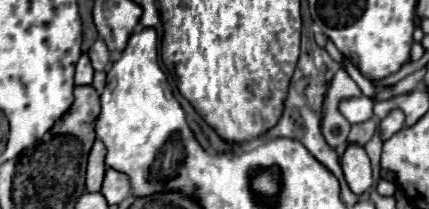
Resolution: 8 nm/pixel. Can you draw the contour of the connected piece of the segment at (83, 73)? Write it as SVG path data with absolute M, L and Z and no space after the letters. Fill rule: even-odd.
M82 54L76 64L76 84L92 84L94 68L90 64L88 54Z

